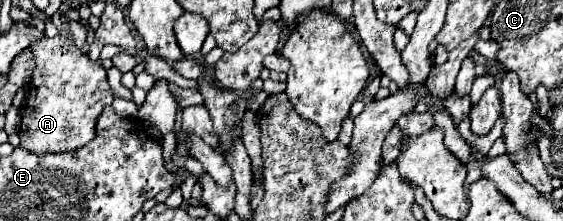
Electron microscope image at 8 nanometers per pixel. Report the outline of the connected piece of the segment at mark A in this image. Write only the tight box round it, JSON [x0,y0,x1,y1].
[19,21,113,153]

